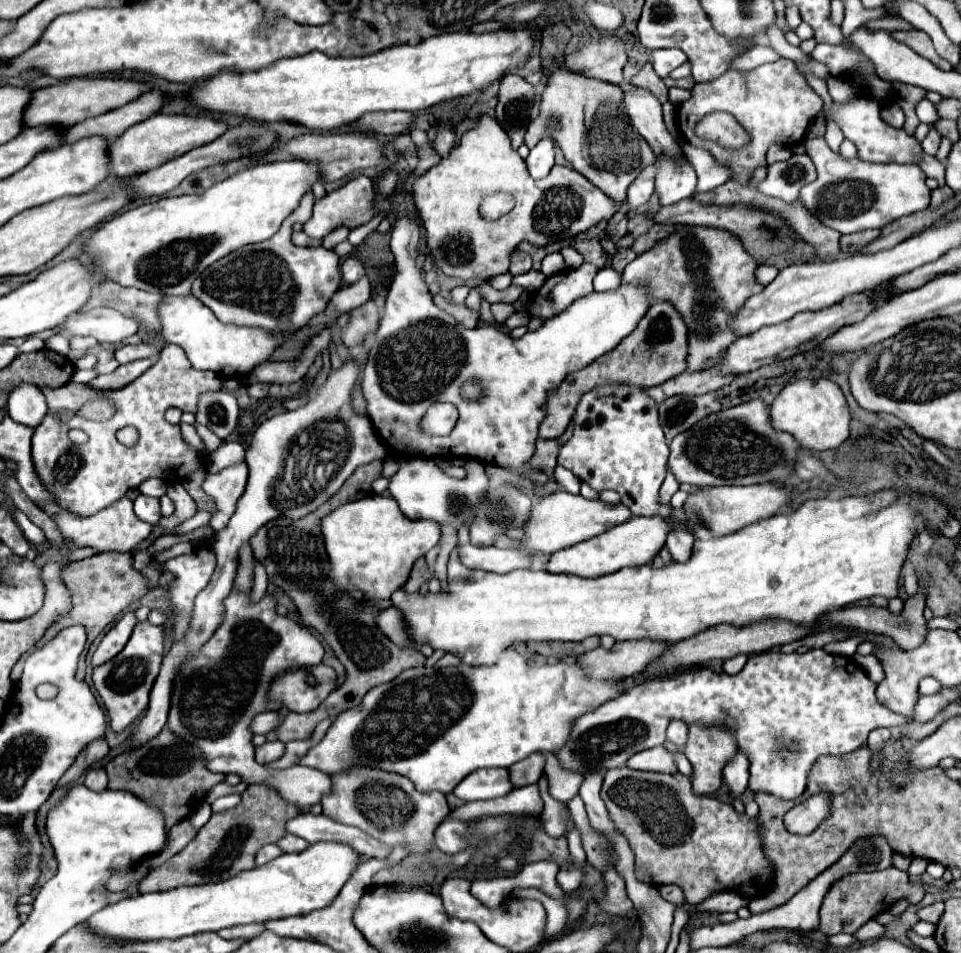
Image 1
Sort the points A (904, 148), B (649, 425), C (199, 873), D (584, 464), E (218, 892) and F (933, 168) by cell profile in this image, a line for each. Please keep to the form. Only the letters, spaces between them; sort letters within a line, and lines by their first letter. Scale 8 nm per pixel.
A
B D
C
E
F

